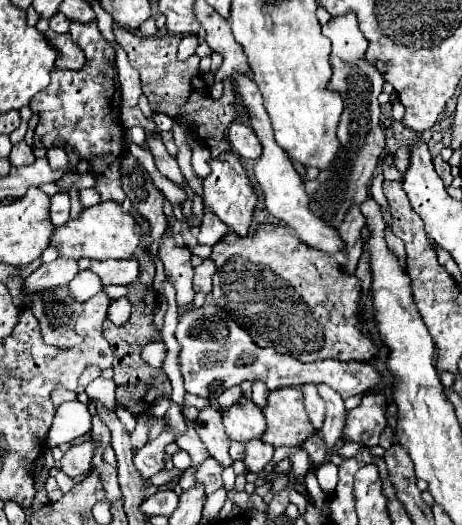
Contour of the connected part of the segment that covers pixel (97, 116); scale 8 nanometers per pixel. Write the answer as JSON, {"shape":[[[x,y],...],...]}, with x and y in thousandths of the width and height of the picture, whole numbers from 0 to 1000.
{"shape":[[[152,44],[158,78],[186,101],[186,128],[177,135],[134,135],[113,131],[108,162],[74,181],[65,208],[87,223],[74,253],[78,284],[134,280],[147,295],[165,291],[173,303],[190,307],[195,326],[208,341],[203,360],[216,383],[247,379],[264,387],[273,368],[264,360],[264,303],[273,288],[273,250],[260,230],[260,154],[247,120],[247,93],[221,70],[208,44]]]}

